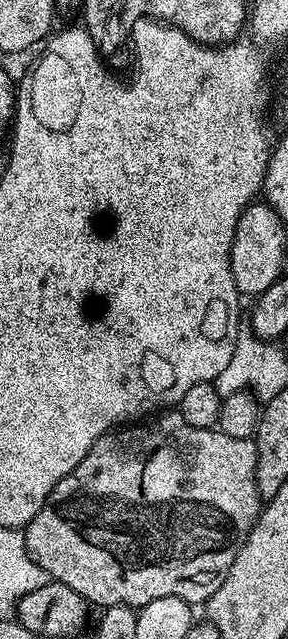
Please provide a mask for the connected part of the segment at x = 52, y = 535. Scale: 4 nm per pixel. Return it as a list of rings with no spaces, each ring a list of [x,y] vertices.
[[[163,412],[150,420],[131,424],[99,437],[97,444],[89,448],[85,460],[81,460],[81,464],[77,464],[77,468],[73,468],[73,472],[69,472],[69,476],[62,478],[57,488],[49,492],[41,512],[37,512],[37,516],[33,516],[33,520],[23,530],[23,539],[33,564],[41,567],[50,581],[65,584],[65,588],[73,588],[73,592],[81,595],[92,607],[138,608],[149,604],[149,600],[161,600],[165,596],[177,596],[192,604],[203,604],[213,596],[213,592],[217,592],[217,588],[221,588],[222,577],[233,564],[233,560],[237,560],[237,552],[241,544],[245,544],[255,521],[259,519],[260,509],[261,499],[257,492],[257,448],[254,437],[225,436],[217,428],[202,430],[186,422],[178,412]]]

